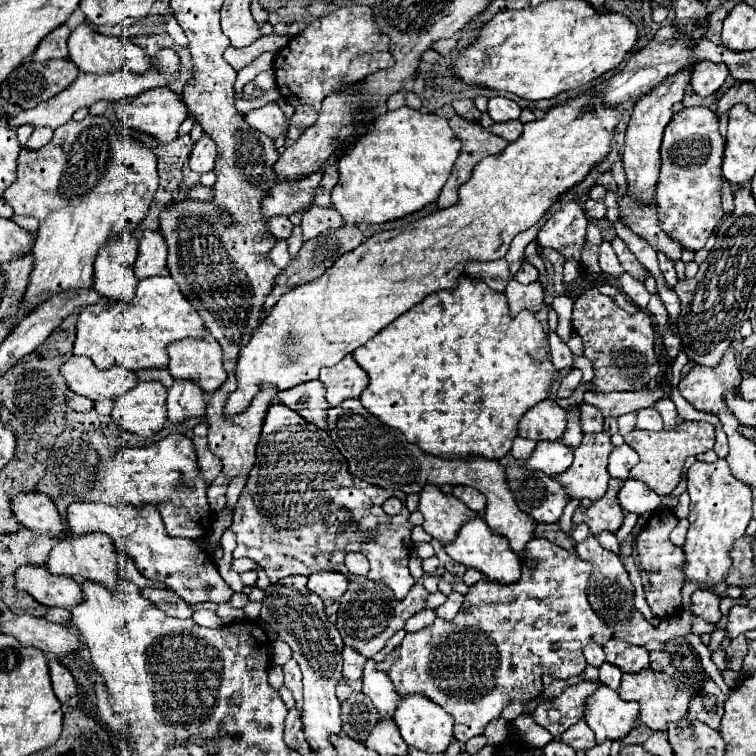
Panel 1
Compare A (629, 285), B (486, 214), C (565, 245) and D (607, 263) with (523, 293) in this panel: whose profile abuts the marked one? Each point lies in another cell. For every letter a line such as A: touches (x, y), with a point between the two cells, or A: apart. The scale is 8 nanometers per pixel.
A: apart
B: apart
C: apart
D: apart

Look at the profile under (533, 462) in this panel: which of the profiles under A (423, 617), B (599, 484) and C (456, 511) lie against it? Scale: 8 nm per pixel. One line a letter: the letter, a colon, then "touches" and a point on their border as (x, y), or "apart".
A: apart
B: touches (568, 466)
C: apart

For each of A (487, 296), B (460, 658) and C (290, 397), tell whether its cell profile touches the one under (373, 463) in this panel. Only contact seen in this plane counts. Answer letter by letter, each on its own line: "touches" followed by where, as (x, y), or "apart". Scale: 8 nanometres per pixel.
A: touches (418, 444)
B: touches (527, 557)
C: touches (327, 418)

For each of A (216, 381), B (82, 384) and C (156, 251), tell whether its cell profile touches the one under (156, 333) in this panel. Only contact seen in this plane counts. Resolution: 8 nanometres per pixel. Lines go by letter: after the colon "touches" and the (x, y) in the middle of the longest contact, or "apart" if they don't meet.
A: touches (181, 340)
B: touches (106, 368)
C: touches (149, 276)

